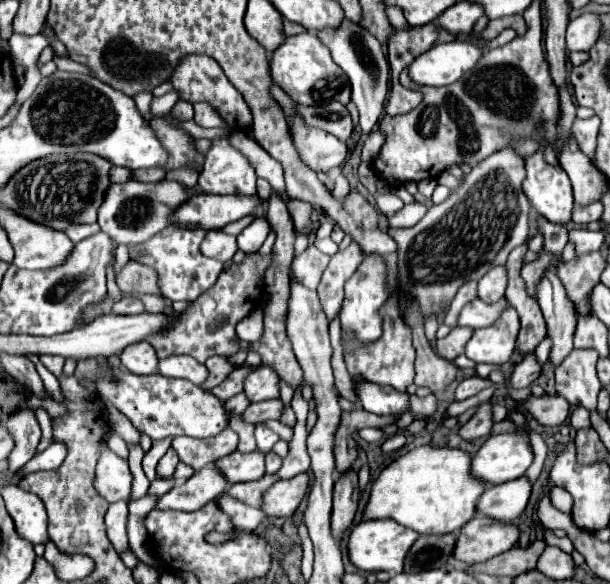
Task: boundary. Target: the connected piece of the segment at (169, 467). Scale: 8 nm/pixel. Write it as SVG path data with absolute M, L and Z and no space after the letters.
M168 448L168 452L162 456L162 460L160 460L160 462L158 462L158 466L156 466L158 476L162 476L162 478L172 476L172 474L174 474L174 470L176 470L176 464L178 464L176 452L174 452L172 448Z

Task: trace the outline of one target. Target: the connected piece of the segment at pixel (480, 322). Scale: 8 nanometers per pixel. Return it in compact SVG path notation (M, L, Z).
M476 298L474 302L470 302L462 308L458 326L472 326L472 328L490 326L500 318L504 308L508 308L506 298L502 298L500 302L494 302L494 304L488 304L488 302L482 302L480 298Z

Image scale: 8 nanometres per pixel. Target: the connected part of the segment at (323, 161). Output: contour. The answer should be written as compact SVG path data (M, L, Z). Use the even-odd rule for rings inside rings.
M298 106L294 108L292 122L288 124L288 130L290 130L294 146L300 154L300 160L310 170L328 174L330 170L338 168L346 160L346 154L348 154L346 144L320 128L304 126L304 122L300 122Z

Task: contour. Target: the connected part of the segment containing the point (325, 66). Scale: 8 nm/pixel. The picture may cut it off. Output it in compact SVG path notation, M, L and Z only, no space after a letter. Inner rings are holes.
M312 32L286 36L286 40L274 50L270 58L270 76L296 104L300 106L324 106L328 102L350 102L348 76L336 66L330 50Z

